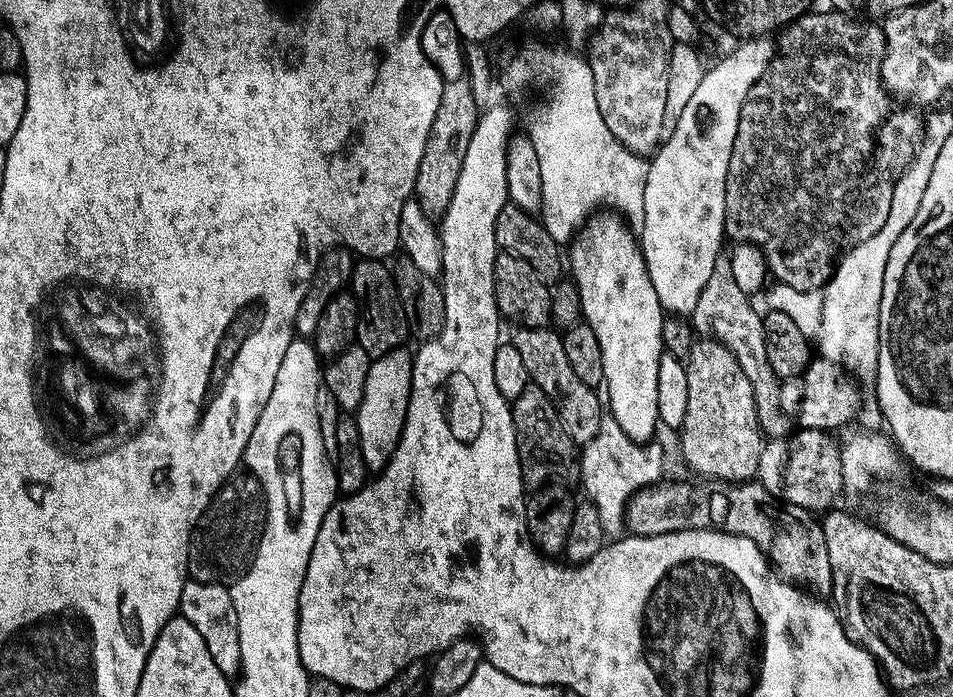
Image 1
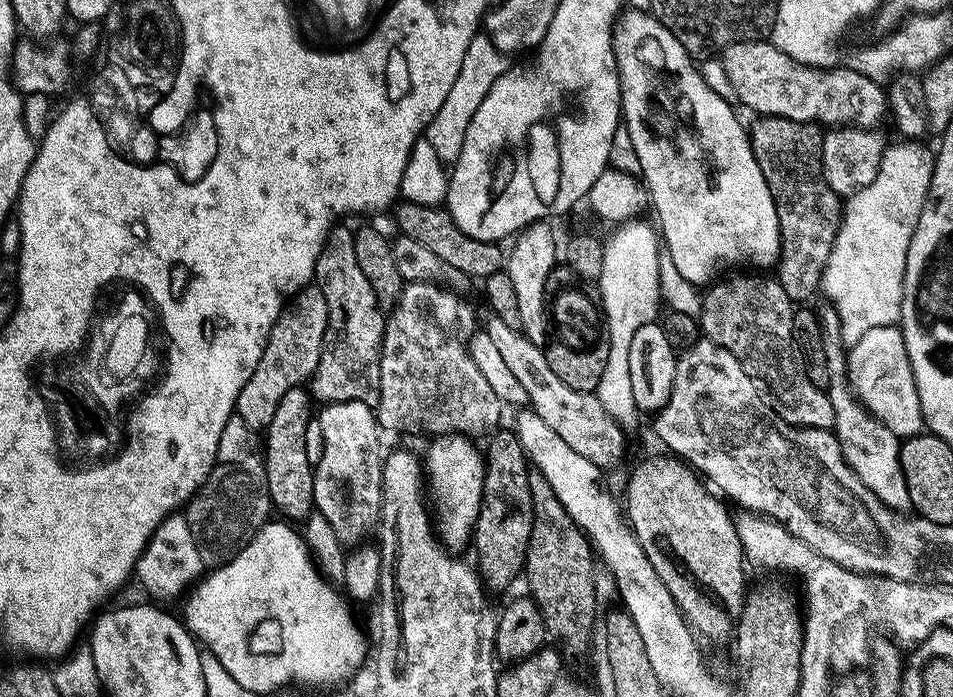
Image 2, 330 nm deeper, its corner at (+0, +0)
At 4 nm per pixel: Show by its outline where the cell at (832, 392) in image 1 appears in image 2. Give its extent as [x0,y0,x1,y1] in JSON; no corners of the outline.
[846,324,925,438]

